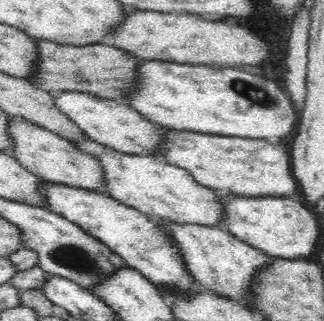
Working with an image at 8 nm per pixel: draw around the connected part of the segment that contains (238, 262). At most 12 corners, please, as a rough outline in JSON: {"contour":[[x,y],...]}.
{"contour":[[163,221],[203,289],[240,303],[273,257],[224,228]]}

